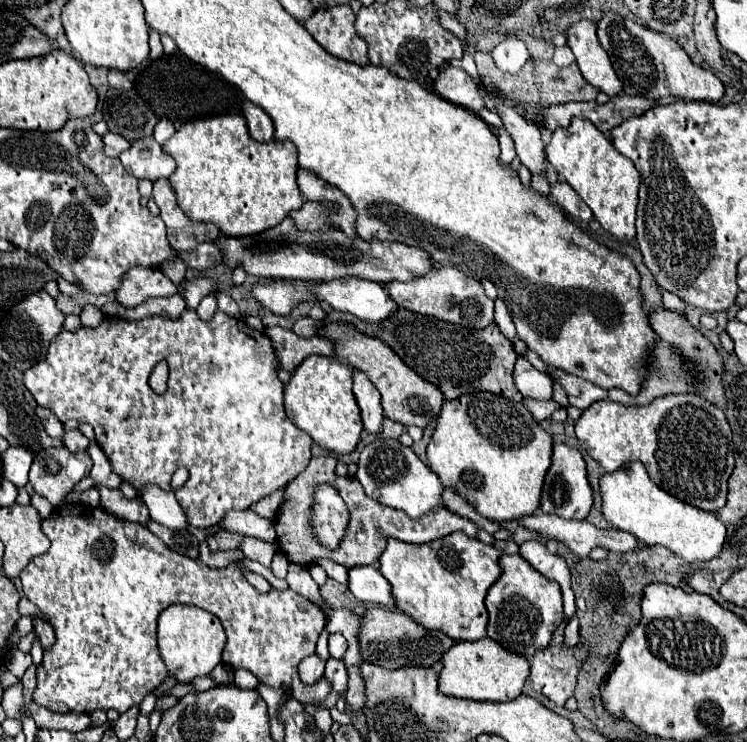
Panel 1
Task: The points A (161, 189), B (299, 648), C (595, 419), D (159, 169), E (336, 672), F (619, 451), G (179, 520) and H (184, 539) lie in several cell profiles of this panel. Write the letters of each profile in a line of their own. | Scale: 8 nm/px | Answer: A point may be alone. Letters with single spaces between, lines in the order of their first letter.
A
B
C F
D
E
G
H

